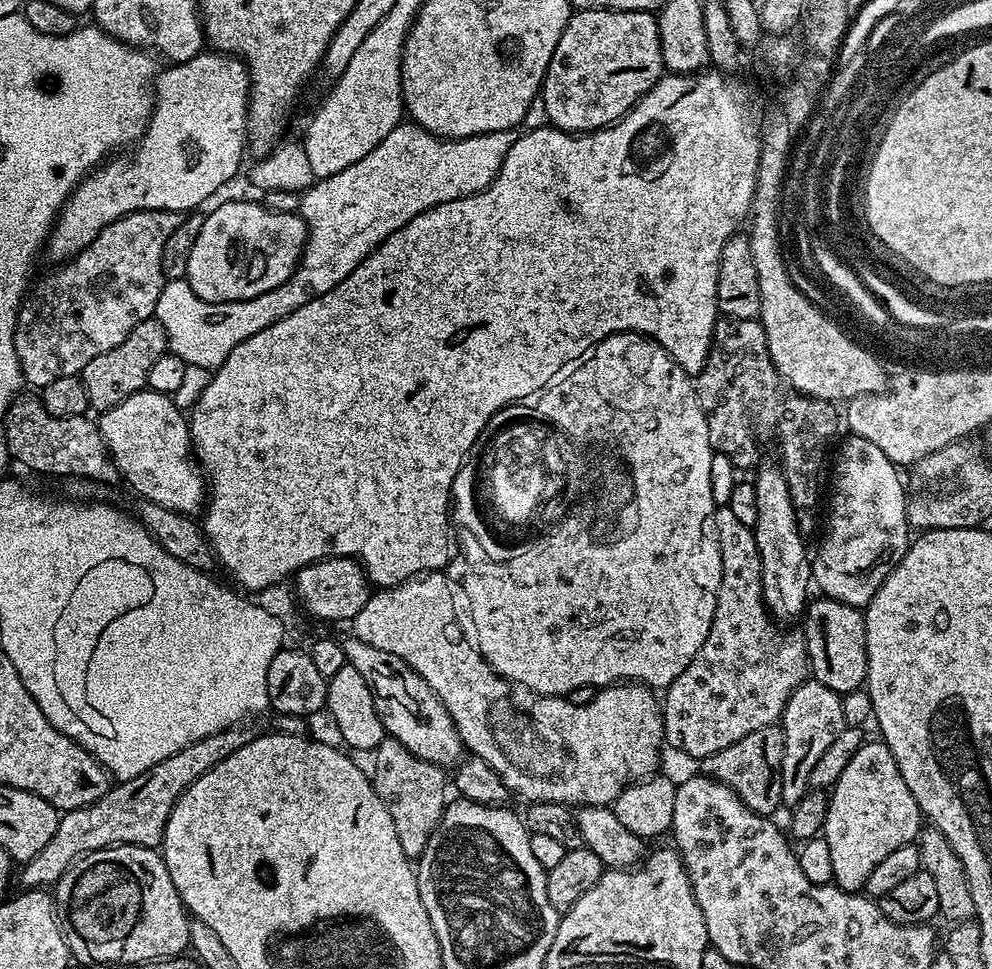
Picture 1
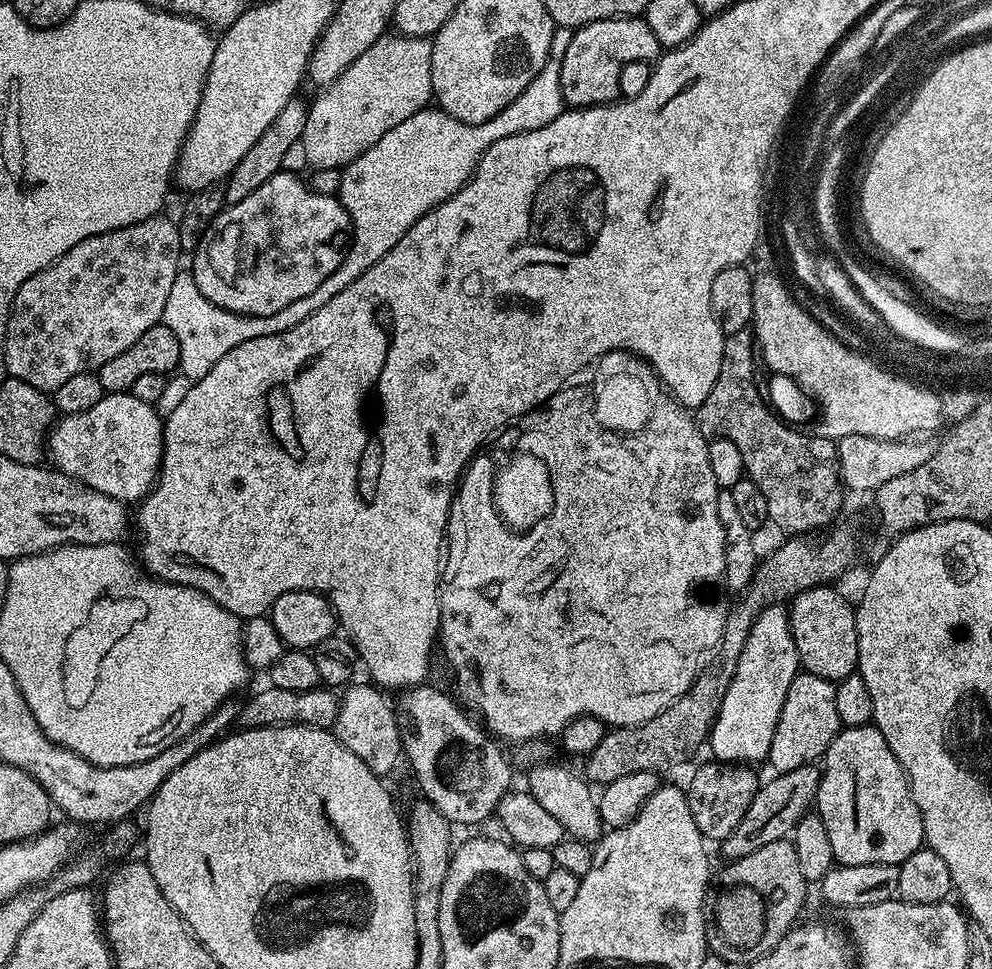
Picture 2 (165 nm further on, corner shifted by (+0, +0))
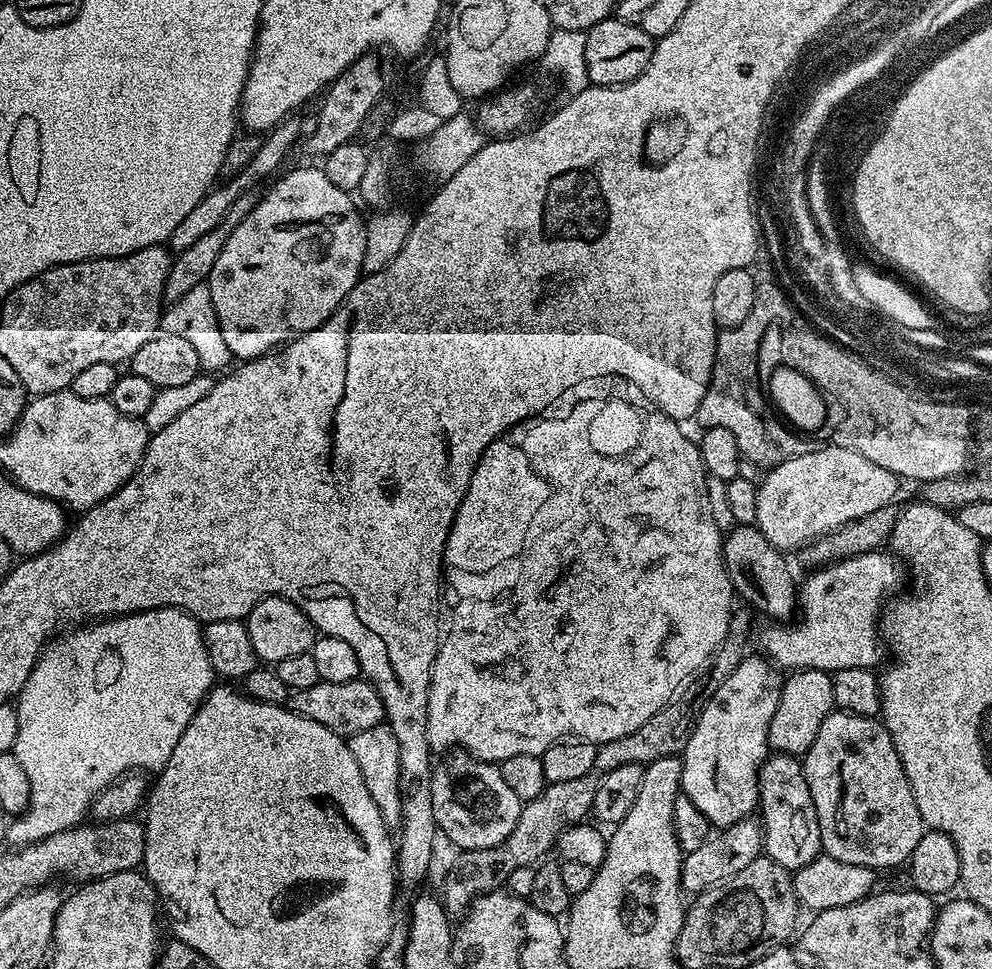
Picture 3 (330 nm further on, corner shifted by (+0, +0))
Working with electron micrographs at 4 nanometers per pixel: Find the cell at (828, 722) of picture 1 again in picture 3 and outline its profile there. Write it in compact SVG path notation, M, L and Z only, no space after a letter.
M802 668L789 676L792 677L789 680L787 677L780 685L778 710L774 710L774 718L770 718L768 747L773 753L800 758L810 750L810 746L814 746L818 729L834 711L836 699L832 676L827 672L817 668Z

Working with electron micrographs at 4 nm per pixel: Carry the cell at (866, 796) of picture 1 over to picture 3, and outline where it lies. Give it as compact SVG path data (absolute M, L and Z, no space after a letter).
M834 710L826 722L822 722L818 738L814 738L814 746L804 753L802 763L806 786L810 786L810 798L814 798L814 810L818 814L823 855L838 862L850 862L854 866L866 866L873 870L907 865L914 854L914 846L922 842L926 825L918 814L902 758L898 756L883 720Z

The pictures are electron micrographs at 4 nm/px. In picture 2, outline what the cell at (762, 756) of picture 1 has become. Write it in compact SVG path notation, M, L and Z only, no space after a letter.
M711 762L704 764L686 783L686 795L690 814L694 814L694 822L698 830L704 835L705 841L723 842L742 822L742 814L750 810L750 802L754 802L754 794L760 789L761 781L751 767L742 764L726 764L723 762Z

